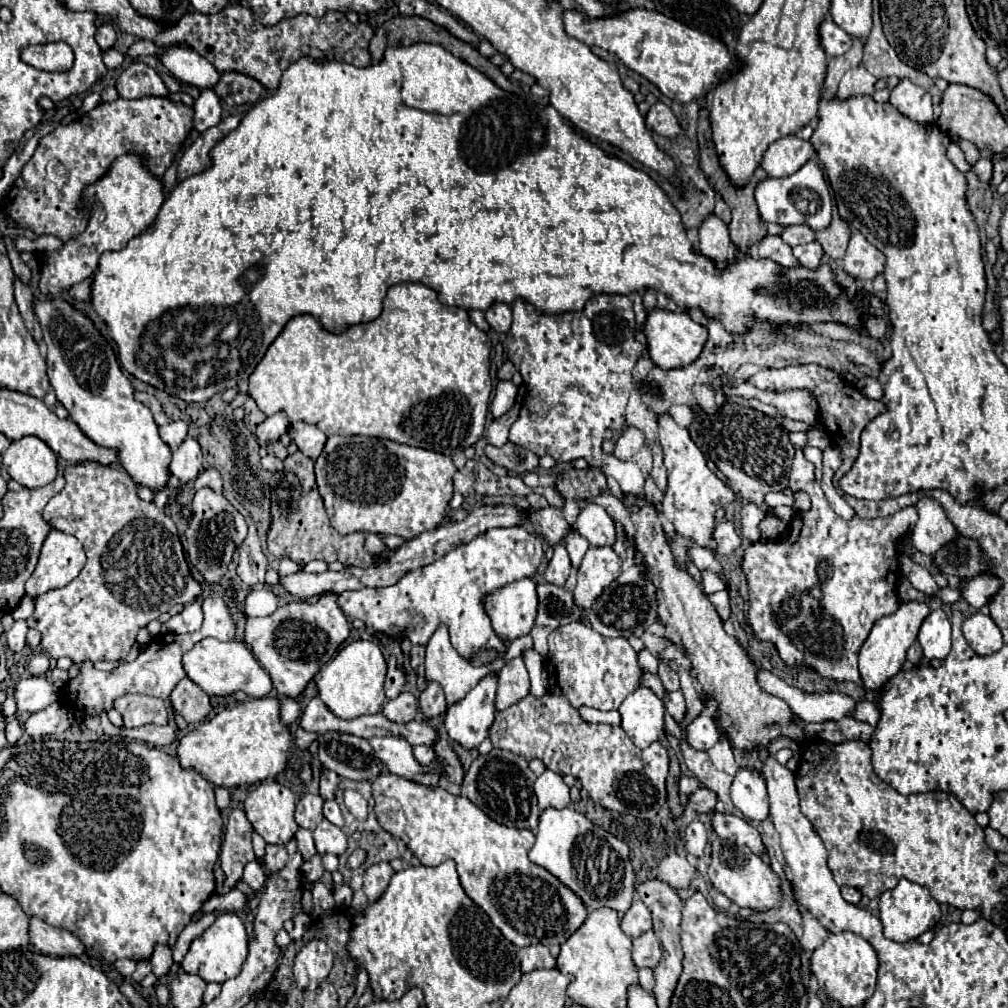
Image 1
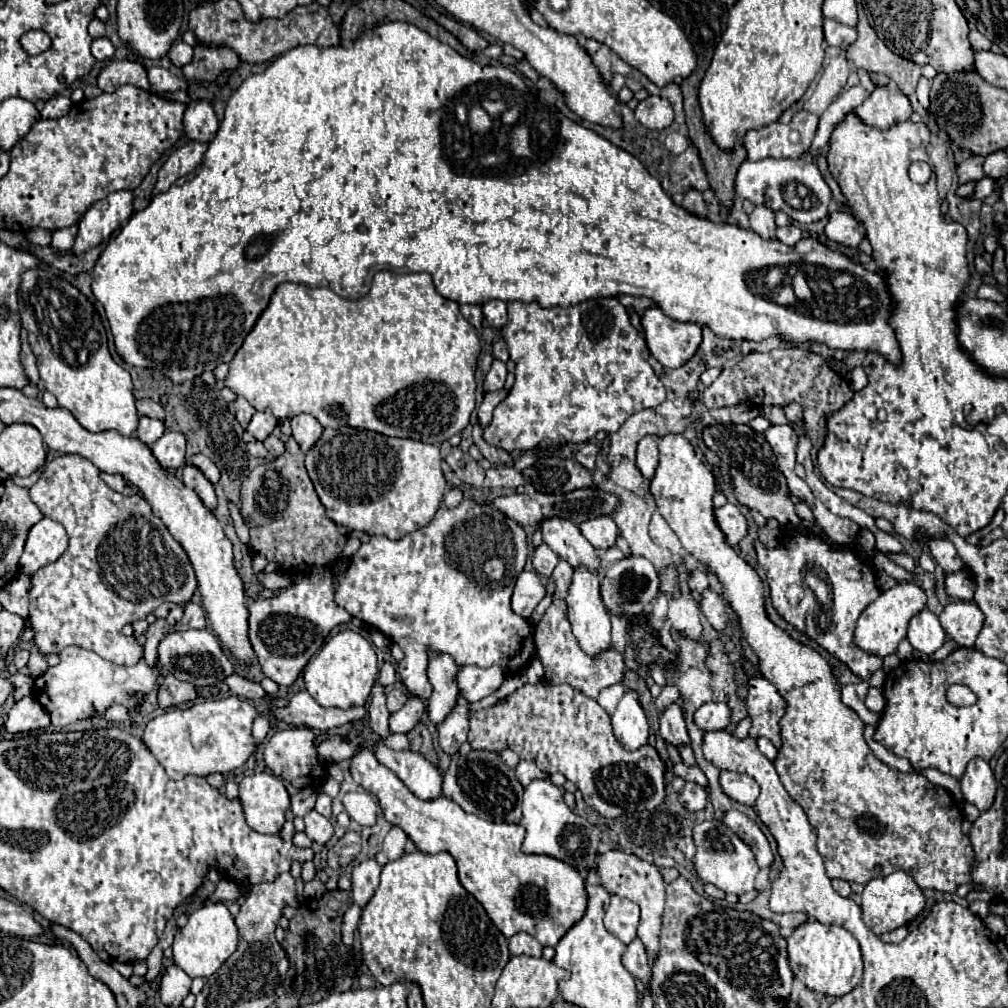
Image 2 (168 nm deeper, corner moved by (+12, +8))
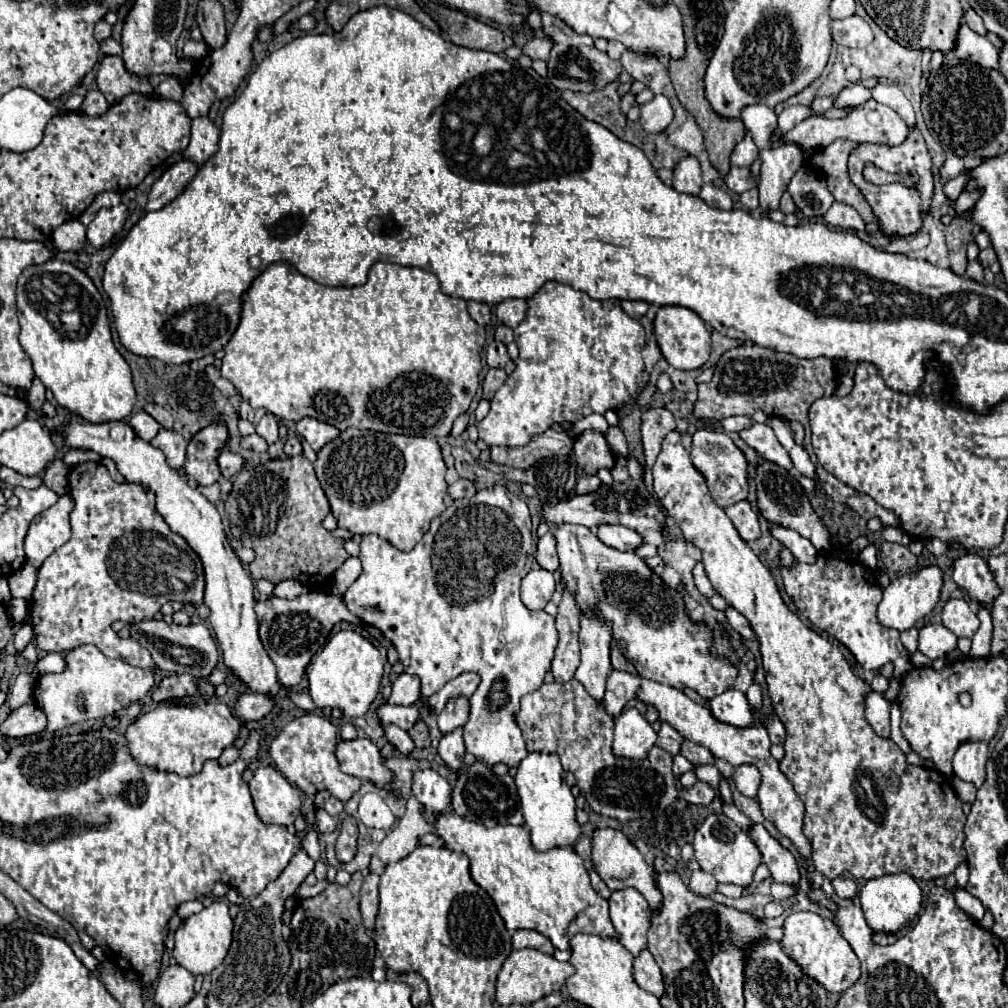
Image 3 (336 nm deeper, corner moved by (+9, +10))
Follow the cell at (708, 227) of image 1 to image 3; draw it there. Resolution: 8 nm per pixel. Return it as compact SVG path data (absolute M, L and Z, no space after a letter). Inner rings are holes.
M686 156L674 166L672 188L676 188L678 192L696 196L700 192L702 184L704 182L702 182L702 172L700 172L700 162L694 156Z

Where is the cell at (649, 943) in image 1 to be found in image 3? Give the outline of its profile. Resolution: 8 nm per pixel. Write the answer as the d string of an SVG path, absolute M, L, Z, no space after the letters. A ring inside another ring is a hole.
M644 950L644 952L640 952L640 956L634 958L634 980L642 990L646 990L658 998L664 994L662 972L660 972L654 956L650 954L650 950Z

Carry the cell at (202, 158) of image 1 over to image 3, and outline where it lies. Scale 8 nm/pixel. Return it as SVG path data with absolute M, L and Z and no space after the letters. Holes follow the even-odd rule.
M180 160L172 168L168 168L152 186L146 202L146 212L154 212L170 204L184 188L190 184L190 180L196 176L198 166L190 160Z

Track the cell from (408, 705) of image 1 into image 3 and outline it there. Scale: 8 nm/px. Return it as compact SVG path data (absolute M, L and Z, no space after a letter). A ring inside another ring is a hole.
M400 674L392 684L392 694L388 704L402 704L410 706L420 700L420 678L412 674Z

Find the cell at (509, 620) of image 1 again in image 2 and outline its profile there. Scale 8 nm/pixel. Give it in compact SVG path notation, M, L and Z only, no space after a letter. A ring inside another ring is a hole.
M523 570L515 582L515 590L511 596L511 608L521 618L529 618L533 608L543 600L543 596L545 596L545 586L539 582L537 574Z

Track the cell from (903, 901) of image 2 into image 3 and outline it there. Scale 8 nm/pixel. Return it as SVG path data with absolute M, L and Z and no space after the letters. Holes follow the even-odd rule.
M886 874L882 878L868 880L866 886L860 892L860 902L862 902L862 912L868 922L868 926L874 932L898 932L902 926L912 922L916 914L920 912L922 906L922 890L918 882L910 874Z

